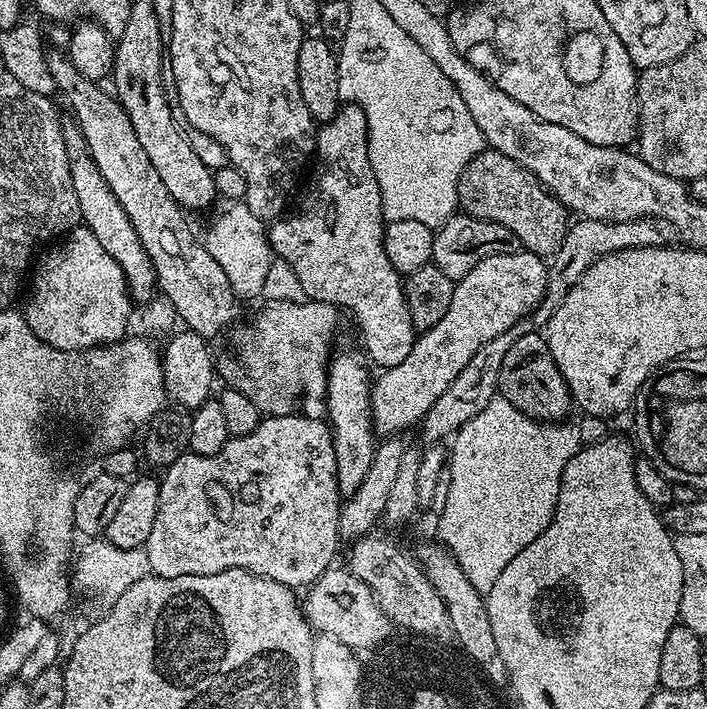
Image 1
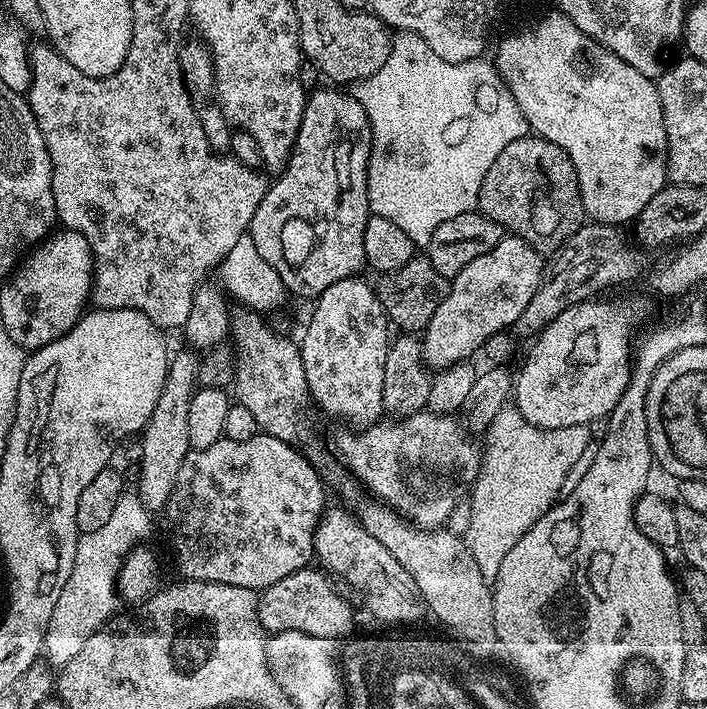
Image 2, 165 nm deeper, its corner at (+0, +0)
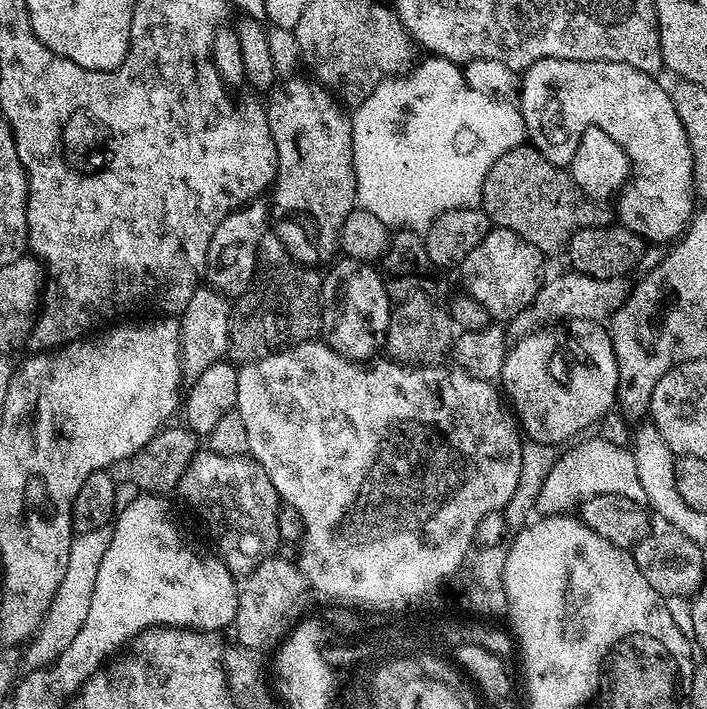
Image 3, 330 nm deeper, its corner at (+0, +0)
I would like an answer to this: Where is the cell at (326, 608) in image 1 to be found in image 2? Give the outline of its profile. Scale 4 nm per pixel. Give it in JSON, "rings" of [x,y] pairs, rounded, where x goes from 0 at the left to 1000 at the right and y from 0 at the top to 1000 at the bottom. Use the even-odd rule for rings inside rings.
{"rings":[[[437,798],[416,810],[405,810],[399,821],[388,821],[388,827],[372,831],[362,849],[362,869],[375,893],[397,891],[399,889],[427,889],[460,906],[471,906],[498,886],[498,858],[475,836],[457,805],[446,807]]]}

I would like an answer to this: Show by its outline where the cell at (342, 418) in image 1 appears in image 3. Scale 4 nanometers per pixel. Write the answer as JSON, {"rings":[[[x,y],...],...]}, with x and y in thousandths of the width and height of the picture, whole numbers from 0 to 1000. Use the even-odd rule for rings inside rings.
{"rings":[[[481,364],[463,379],[464,385],[457,385],[453,396],[451,472],[465,496],[494,511],[525,509],[525,502],[543,491],[543,472],[554,447],[556,430],[549,429],[549,412],[543,408],[546,396],[526,378],[530,377],[525,371],[512,367]]]}

